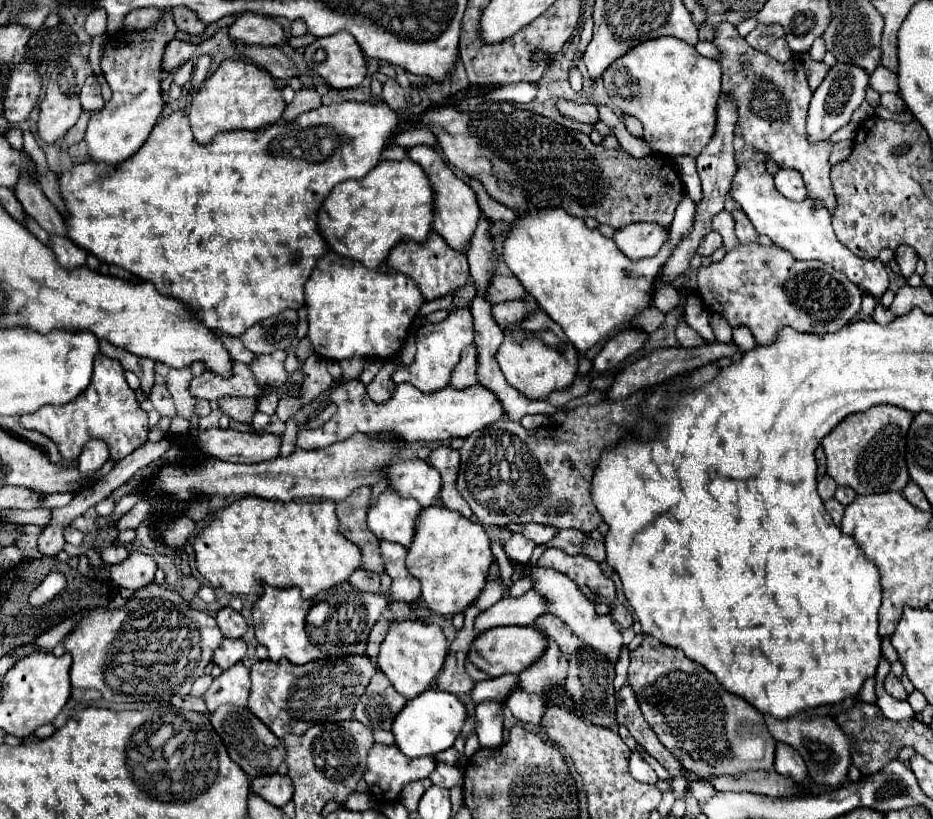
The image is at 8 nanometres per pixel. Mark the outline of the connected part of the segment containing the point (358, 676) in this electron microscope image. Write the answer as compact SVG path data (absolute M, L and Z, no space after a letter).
M367 656L327 658L303 666L295 666L289 660L259 660L251 666L253 686L249 694L249 710L279 738L285 734L303 734L311 724L351 718L353 708L373 674L375 664Z

